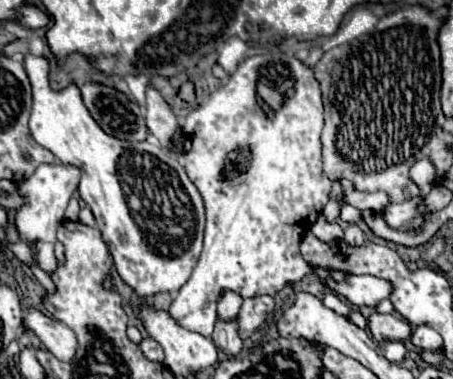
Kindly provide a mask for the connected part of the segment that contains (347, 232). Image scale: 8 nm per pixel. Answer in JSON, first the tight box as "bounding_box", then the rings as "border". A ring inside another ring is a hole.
{"bounding_box":[344,224,364,246],"border":[[[348,224],[344,228],[344,242],[350,246],[362,246],[364,238],[362,238],[362,230],[356,224]]]}

